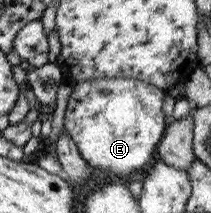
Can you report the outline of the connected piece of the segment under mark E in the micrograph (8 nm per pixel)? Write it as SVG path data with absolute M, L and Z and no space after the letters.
M131 77L98 78L74 84L63 116L63 128L88 167L107 178L128 179L148 169L156 143L165 130L162 99L165 91Z

